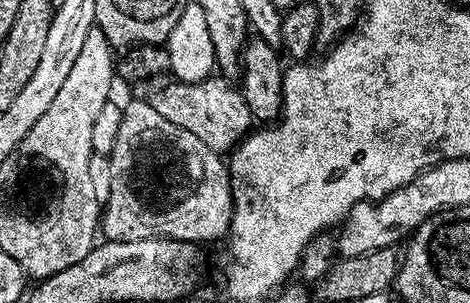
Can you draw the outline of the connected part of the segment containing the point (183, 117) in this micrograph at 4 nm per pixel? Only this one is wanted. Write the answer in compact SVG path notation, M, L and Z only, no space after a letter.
M210 77L204 83L169 81L162 91L151 96L151 102L159 117L167 117L171 125L179 125L179 129L195 133L195 137L203 141L207 149L218 153L232 152L250 134L255 123L251 109L247 109L247 101L241 96L240 90L221 77Z

